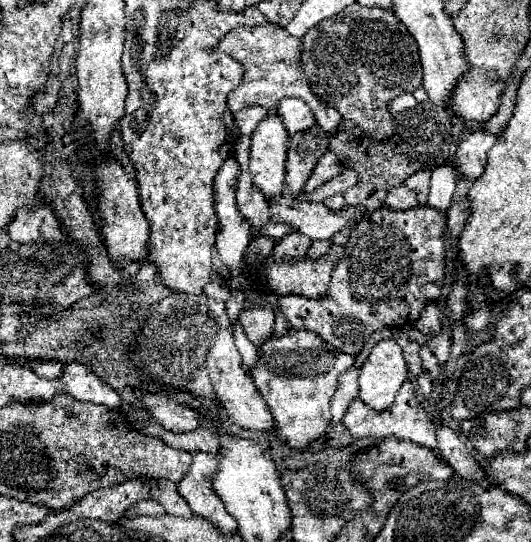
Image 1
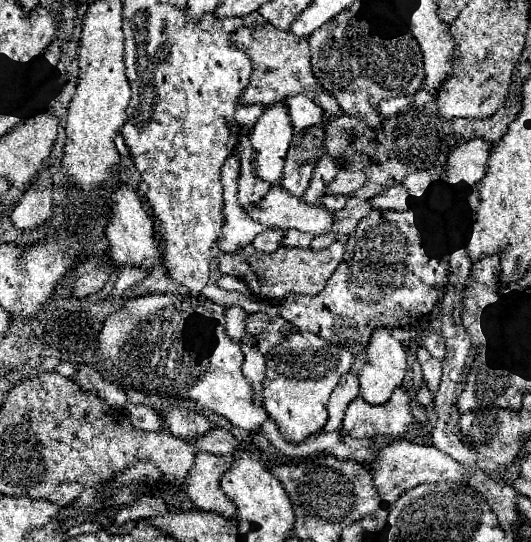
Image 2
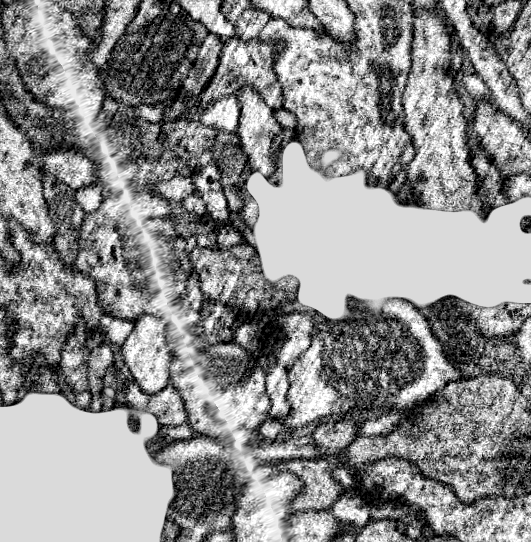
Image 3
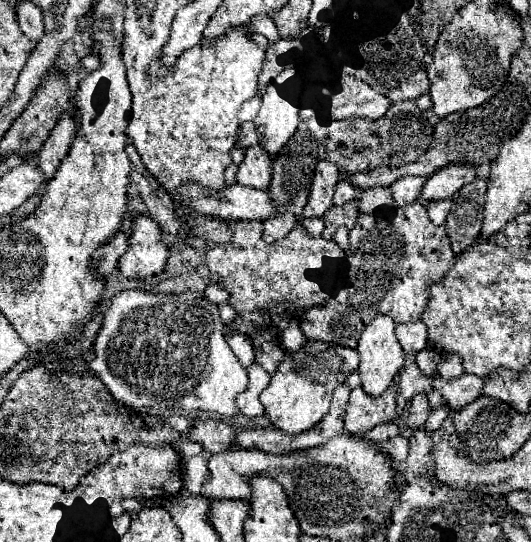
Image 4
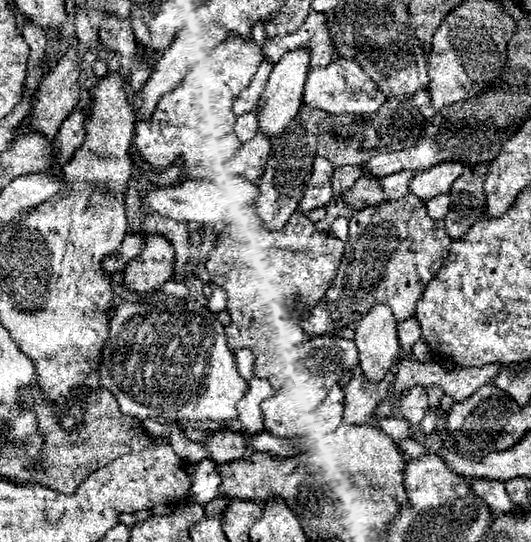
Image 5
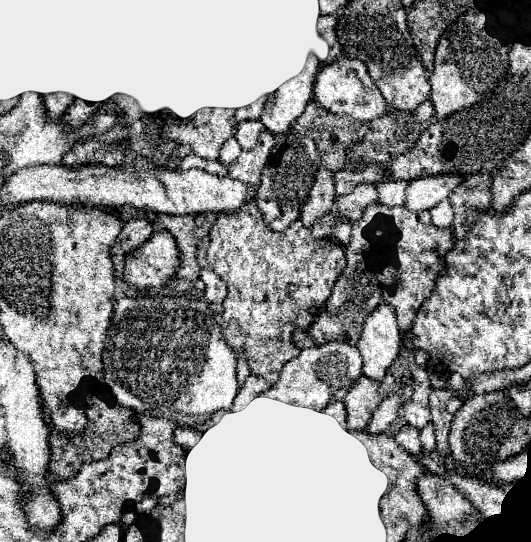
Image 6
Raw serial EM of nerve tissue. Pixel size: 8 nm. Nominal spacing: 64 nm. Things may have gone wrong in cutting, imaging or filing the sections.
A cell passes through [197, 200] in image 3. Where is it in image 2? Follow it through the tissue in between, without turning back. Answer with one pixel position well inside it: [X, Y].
[335, 203]

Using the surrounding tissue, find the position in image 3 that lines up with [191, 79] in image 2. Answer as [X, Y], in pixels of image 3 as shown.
[342, 85]

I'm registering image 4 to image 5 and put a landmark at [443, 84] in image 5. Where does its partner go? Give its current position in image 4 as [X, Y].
[445, 92]

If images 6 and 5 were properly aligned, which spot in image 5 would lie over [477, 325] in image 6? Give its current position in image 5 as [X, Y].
[475, 317]

